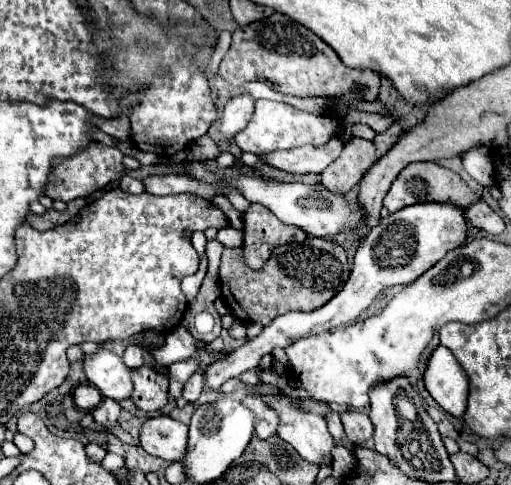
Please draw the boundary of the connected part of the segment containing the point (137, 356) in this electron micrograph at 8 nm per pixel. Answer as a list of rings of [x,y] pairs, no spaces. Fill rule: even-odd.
[[[136,345],[126,347],[126,351],[122,355],[122,361],[132,369],[142,367],[142,365],[150,365],[150,367],[154,367],[158,371],[164,371],[164,367],[156,367],[156,363],[152,363],[152,357],[150,357],[148,349],[142,349],[142,347],[136,347]]]

